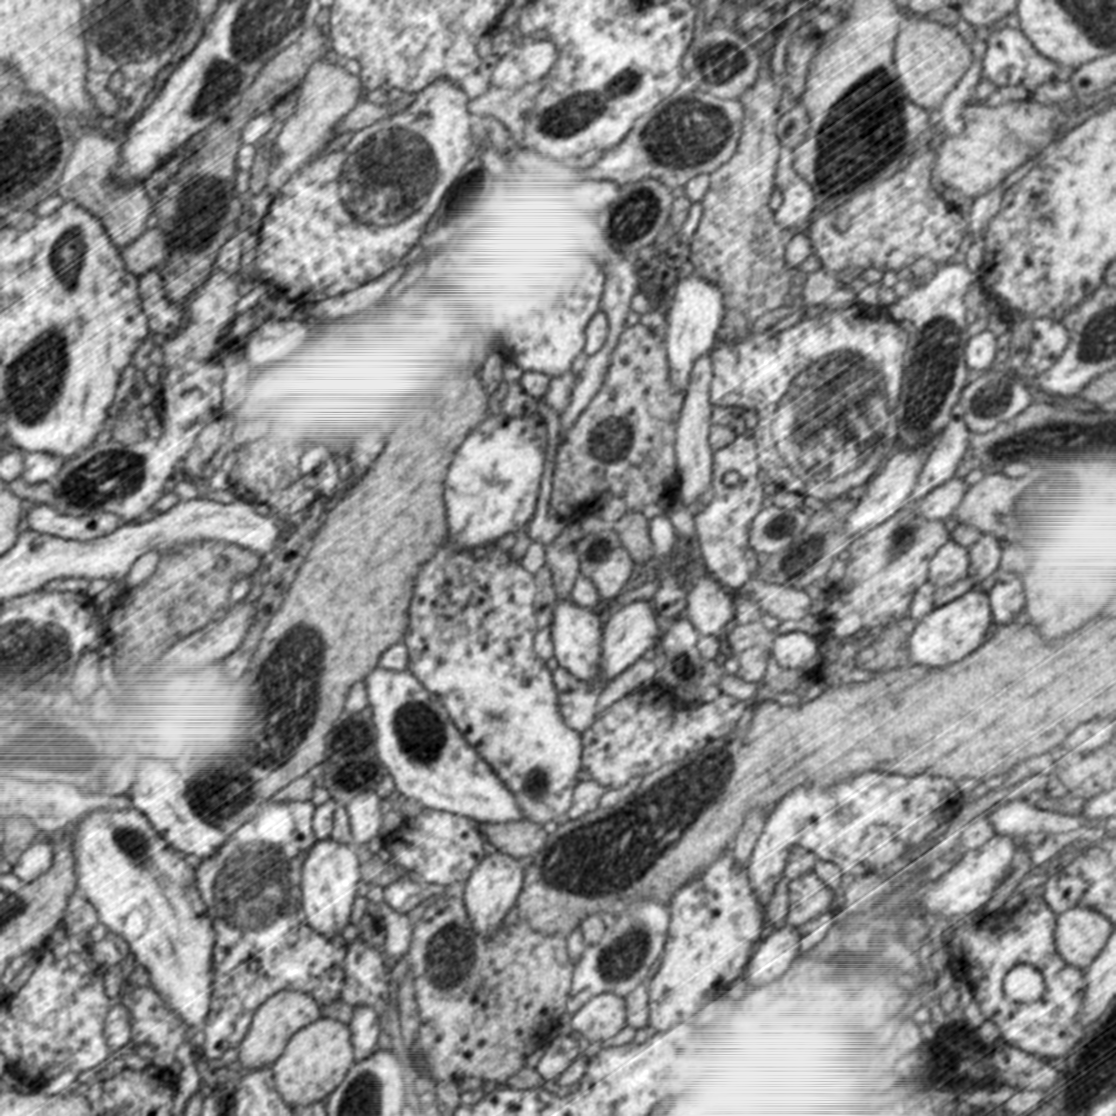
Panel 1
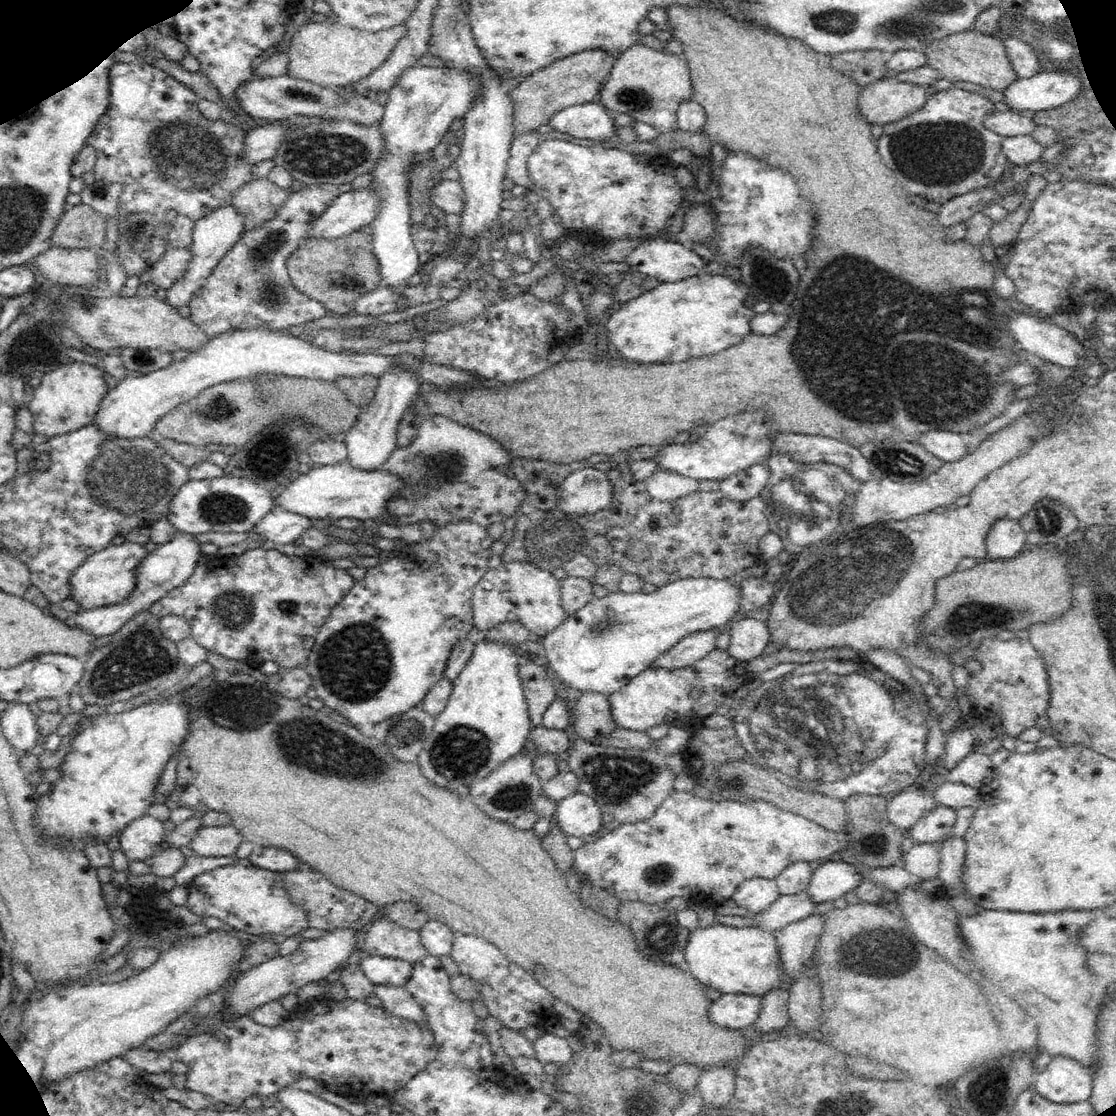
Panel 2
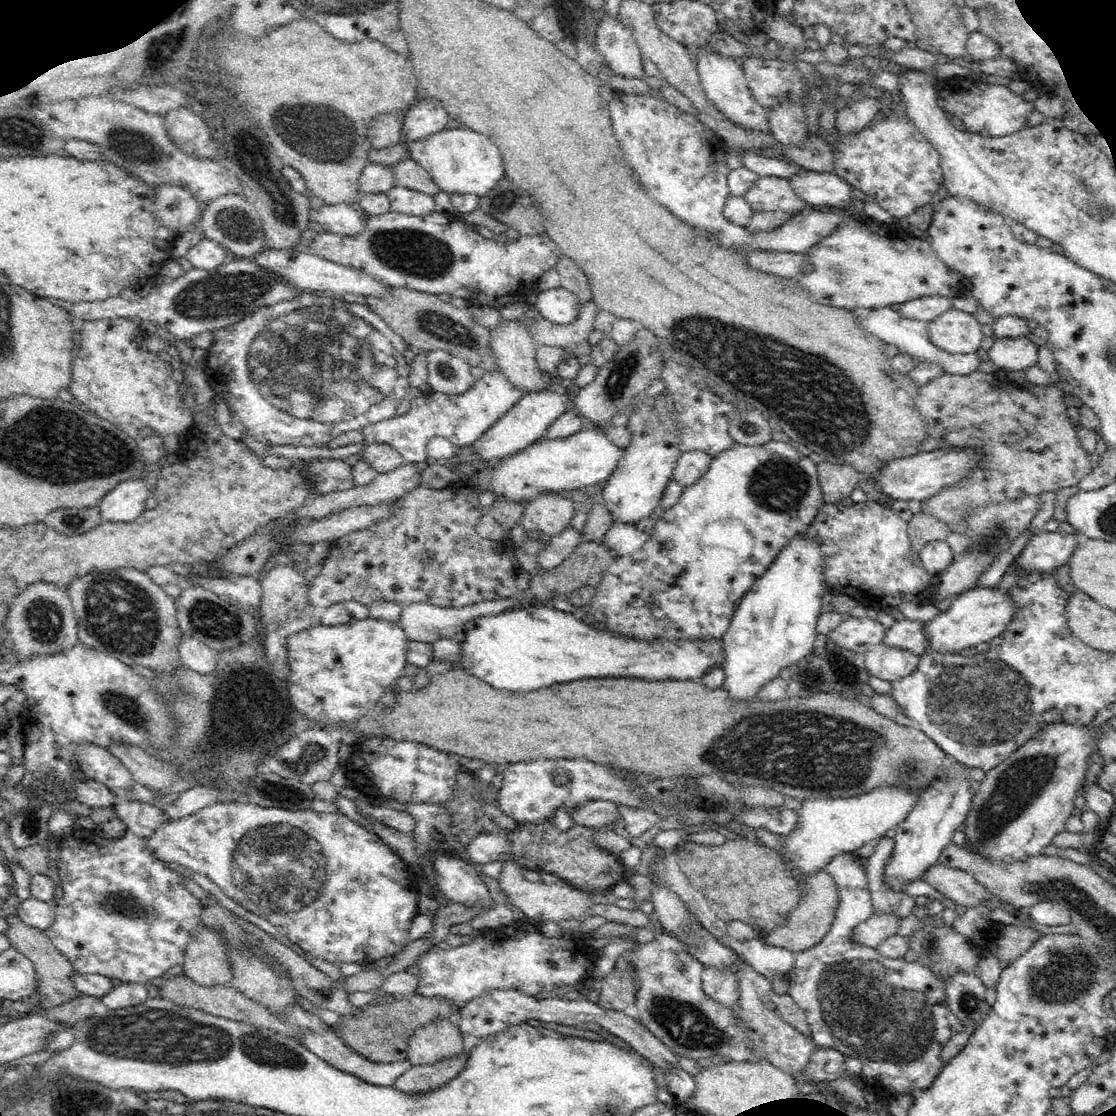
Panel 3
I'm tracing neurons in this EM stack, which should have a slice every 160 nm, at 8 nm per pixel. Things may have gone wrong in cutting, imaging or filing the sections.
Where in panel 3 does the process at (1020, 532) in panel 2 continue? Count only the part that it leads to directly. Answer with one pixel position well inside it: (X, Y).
(122, 503)

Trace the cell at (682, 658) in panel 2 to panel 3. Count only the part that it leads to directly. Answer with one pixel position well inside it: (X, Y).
(526, 422)

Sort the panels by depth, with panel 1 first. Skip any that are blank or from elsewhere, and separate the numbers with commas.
1, 3, 2

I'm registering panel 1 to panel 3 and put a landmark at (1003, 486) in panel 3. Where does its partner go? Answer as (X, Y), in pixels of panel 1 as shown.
(446, 995)

